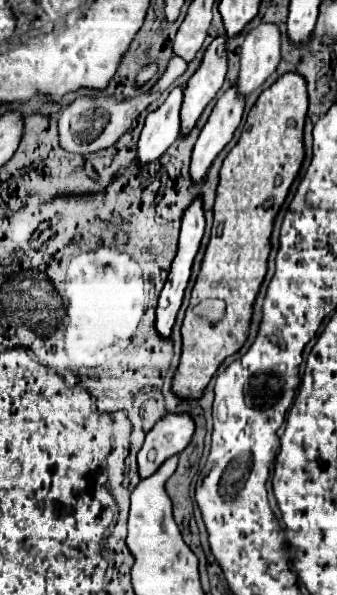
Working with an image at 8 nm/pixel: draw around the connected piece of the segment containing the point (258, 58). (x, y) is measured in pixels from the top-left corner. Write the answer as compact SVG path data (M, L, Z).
M260 23L250 29L240 49L240 77L238 91L250 95L258 89L280 63L282 33L278 23Z

